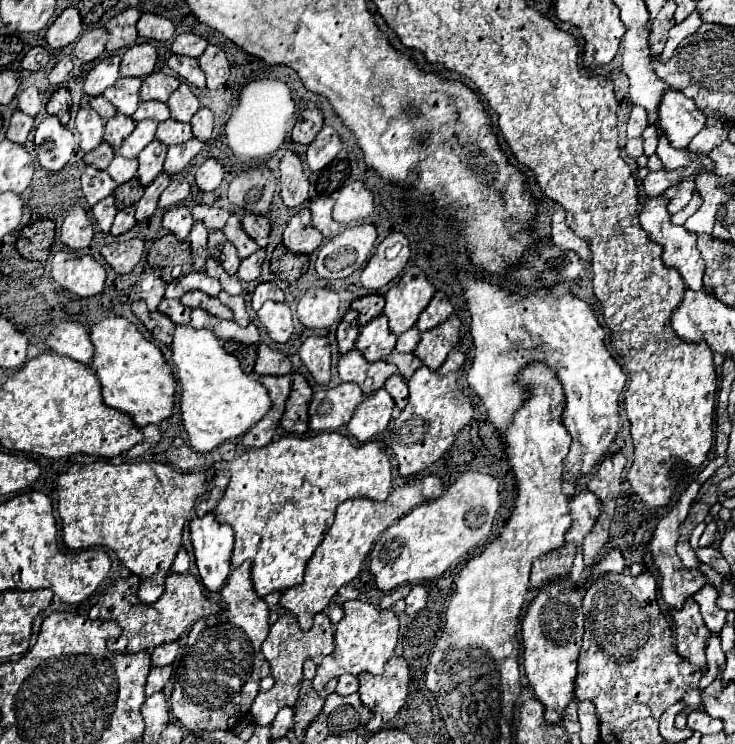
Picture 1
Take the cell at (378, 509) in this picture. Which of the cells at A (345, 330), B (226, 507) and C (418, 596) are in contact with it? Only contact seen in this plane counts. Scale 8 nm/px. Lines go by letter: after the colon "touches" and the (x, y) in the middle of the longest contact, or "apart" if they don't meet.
A: apart
B: touches (329, 527)
C: apart

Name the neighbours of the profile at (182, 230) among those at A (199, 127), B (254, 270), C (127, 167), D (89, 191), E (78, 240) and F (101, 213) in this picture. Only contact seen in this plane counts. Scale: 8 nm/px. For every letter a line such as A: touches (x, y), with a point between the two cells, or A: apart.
A: apart
B: apart
C: apart
D: apart
E: apart
F: apart

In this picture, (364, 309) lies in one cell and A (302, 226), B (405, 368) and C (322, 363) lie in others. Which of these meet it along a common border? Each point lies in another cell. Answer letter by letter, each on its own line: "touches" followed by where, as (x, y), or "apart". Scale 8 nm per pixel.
A: apart
B: apart
C: apart

